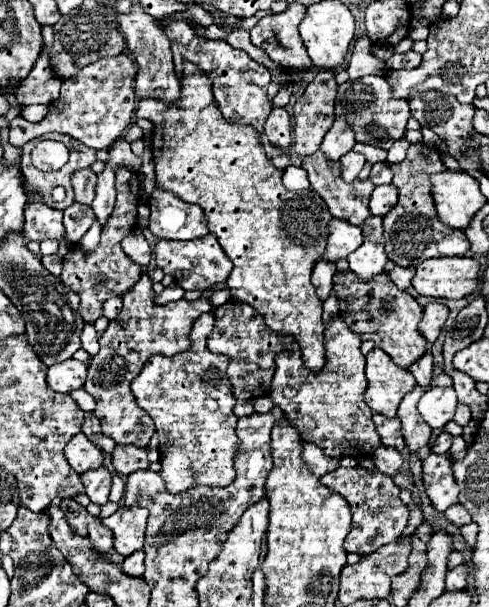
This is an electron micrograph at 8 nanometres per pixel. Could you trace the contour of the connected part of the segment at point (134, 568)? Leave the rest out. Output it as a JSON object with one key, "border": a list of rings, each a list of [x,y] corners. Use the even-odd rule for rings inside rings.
{"border":[[[137,551],[137,553],[129,555],[123,561],[121,569],[123,569],[123,573],[127,573],[131,577],[143,577],[143,571],[145,571],[145,567],[143,567],[143,551]]]}

